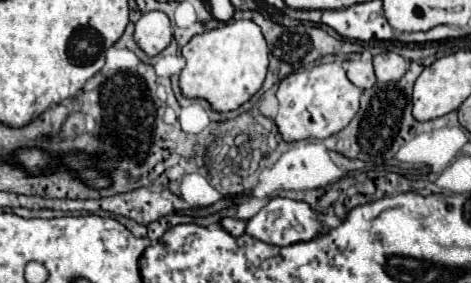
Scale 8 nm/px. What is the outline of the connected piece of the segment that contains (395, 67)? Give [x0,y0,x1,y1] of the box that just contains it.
[373,52,409,82]

